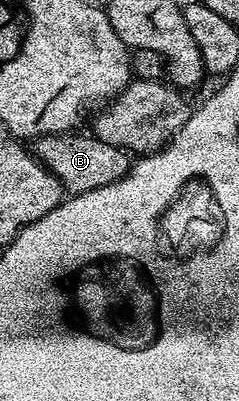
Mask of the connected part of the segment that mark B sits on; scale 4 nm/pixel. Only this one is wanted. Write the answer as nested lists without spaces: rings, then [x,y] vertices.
[[[64,131],[37,138],[32,146],[33,156],[55,174],[65,190],[72,195],[108,186],[123,178],[131,168],[131,158],[123,149],[100,141],[93,134]]]

